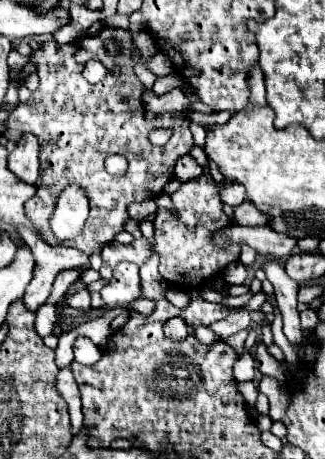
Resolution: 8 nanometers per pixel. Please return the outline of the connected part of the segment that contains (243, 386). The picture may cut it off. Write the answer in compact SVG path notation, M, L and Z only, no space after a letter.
M247 381L247 383L237 383L237 385L239 385L239 391L241 391L241 395L245 397L245 401L247 401L249 409L251 409L251 411L257 411L257 409L255 409L255 401L257 401L259 391L257 391L257 387L253 385L253 381Z

